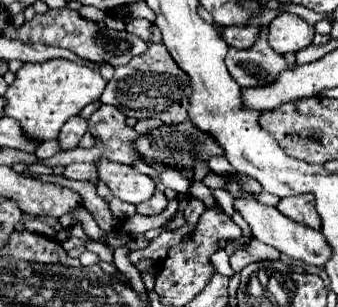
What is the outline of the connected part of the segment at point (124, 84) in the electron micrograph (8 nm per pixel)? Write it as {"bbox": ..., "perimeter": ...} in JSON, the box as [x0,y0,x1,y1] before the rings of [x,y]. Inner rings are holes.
{"bbox":[100,45,188,125],"perimeter":[[[152,45],[148,47],[148,53],[144,57],[134,57],[128,65],[116,67],[114,77],[108,81],[100,103],[112,105],[120,109],[126,117],[136,119],[160,119],[166,125],[178,125],[186,121],[186,109],[188,109],[188,79],[184,73],[180,73],[180,67],[172,61],[170,53],[164,49],[164,45]]]}

